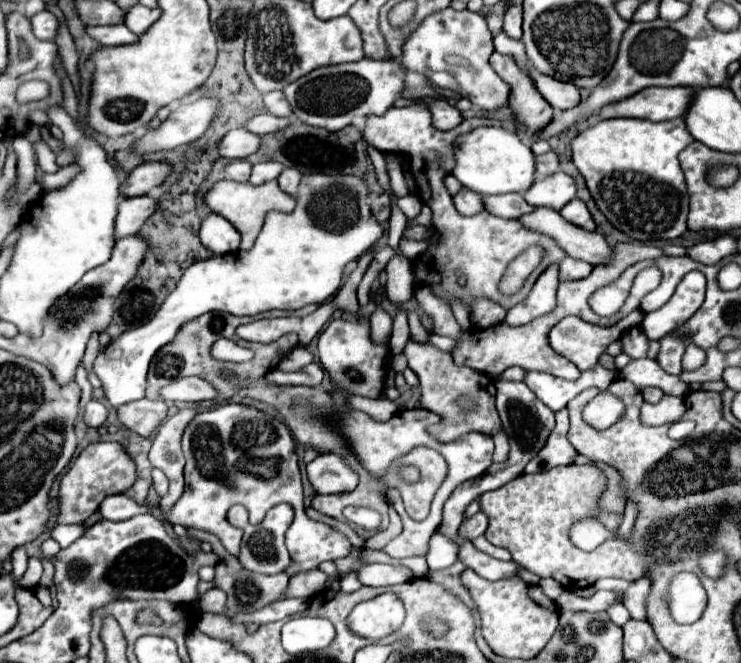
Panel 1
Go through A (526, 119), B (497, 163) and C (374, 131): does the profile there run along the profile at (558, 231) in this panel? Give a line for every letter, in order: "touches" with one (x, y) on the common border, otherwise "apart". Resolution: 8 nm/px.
A: apart
B: apart
C: touches (543, 234)

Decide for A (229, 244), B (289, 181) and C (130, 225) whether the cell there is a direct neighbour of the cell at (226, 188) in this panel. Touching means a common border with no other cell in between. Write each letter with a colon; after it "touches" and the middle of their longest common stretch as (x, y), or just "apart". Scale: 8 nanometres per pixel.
A: touches (232, 225)
B: touches (283, 190)
C: apart

